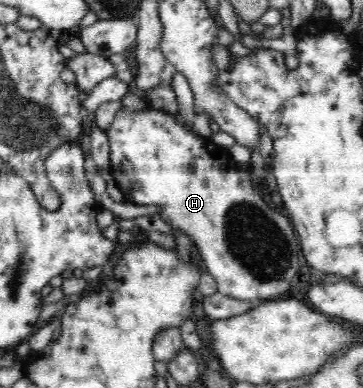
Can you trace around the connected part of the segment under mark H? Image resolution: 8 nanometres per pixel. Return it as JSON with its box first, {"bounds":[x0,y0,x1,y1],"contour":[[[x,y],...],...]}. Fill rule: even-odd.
{"bounds":[106,106,301,301],"contour":[[[147,106],[142,111],[129,111],[127,107],[121,107],[115,114],[114,120],[106,132],[108,143],[110,146],[110,167],[112,170],[112,178],[117,186],[123,191],[123,195],[127,201],[139,206],[159,206],[161,212],[159,216],[167,225],[172,228],[178,228],[185,236],[189,236],[194,242],[194,247],[197,248],[201,259],[207,267],[206,272],[215,277],[218,292],[223,296],[228,296],[244,301],[251,300],[276,300],[277,298],[288,296],[289,286],[293,276],[299,273],[301,248],[297,235],[292,228],[292,223],[289,218],[285,218],[278,208],[271,209],[267,206],[267,198],[263,198],[263,194],[259,194],[255,190],[254,182],[247,171],[244,171],[243,165],[237,164],[231,158],[231,150],[221,149],[217,144],[213,143],[211,137],[203,137],[197,135],[192,126],[180,124],[173,113],[163,112]]]}

